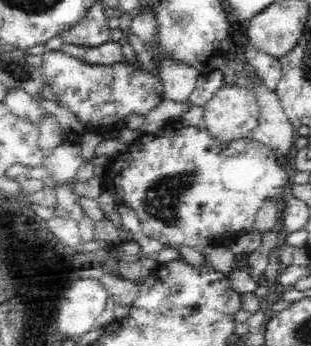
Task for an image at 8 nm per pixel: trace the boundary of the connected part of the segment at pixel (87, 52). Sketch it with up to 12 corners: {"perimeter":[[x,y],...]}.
{"perimeter":[[119,41],[84,47],[63,44],[62,52],[90,65],[124,62]]}

